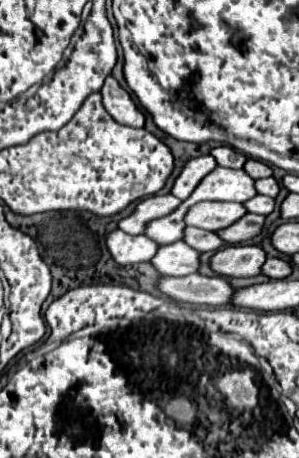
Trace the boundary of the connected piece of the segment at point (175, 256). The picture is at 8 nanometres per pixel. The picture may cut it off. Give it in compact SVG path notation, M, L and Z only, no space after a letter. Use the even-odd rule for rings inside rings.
M173 242L167 246L159 246L151 264L163 276L189 276L189 274L197 274L201 268L199 252L189 248L185 242Z

